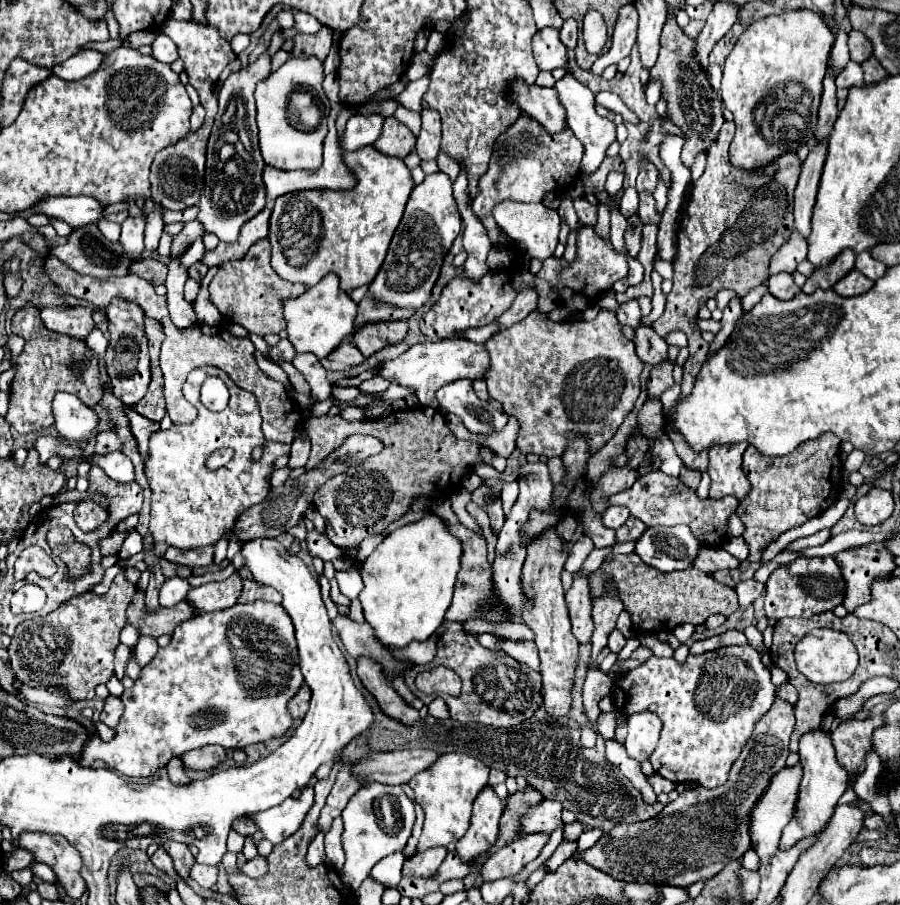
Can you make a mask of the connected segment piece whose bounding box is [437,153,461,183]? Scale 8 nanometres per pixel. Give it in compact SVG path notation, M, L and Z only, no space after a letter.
M439 153L439 157L437 157L437 165L439 165L439 169L445 173L445 175L449 175L449 179L451 179L451 183L457 179L457 175L459 175L459 165L449 157L449 155L445 155L445 153Z

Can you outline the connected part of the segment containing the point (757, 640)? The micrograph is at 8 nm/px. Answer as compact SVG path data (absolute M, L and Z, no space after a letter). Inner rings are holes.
M749 625L749 627L745 629L745 635L747 635L751 647L755 647L759 653L765 651L765 647L763 647L763 633L761 633L755 625Z

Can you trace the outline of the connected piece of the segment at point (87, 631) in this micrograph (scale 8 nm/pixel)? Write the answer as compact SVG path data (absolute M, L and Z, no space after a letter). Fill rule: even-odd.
M123 573L113 579L109 593L85 593L63 603L57 611L39 619L23 621L11 639L9 659L15 677L37 689L63 687L71 701L93 699L95 687L107 683L113 675L113 653L119 645L119 633L125 627L125 611L137 587L129 583Z

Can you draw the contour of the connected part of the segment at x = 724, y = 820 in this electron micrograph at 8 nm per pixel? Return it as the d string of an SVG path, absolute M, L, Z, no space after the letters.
M775 699L773 707L757 723L753 737L733 763L729 781L715 789L693 787L681 793L663 811L641 823L619 823L605 833L591 849L575 851L573 859L583 859L591 867L625 883L667 883L689 887L695 881L707 881L729 861L743 857L751 849L751 807L767 791L771 775L779 773L789 755L789 737L795 727L793 707Z

